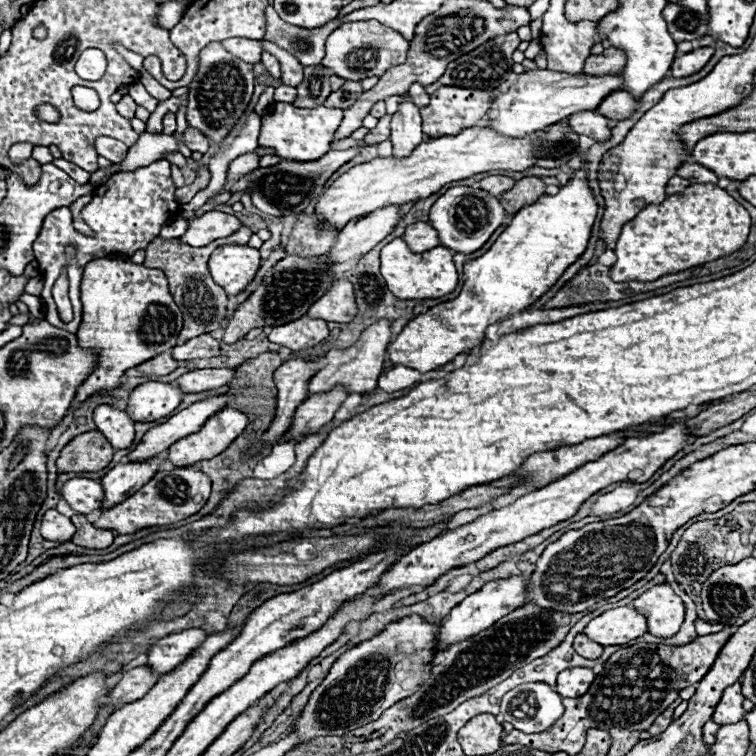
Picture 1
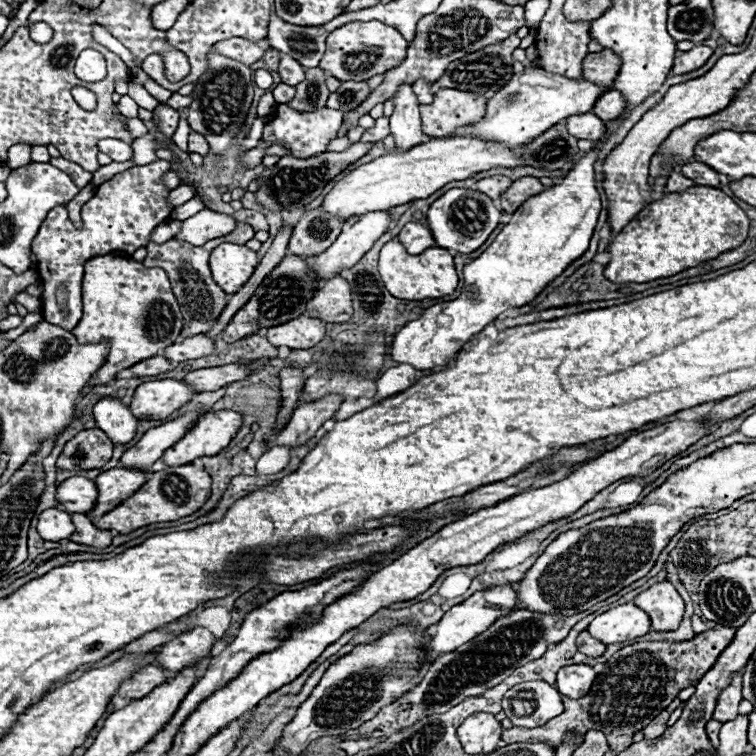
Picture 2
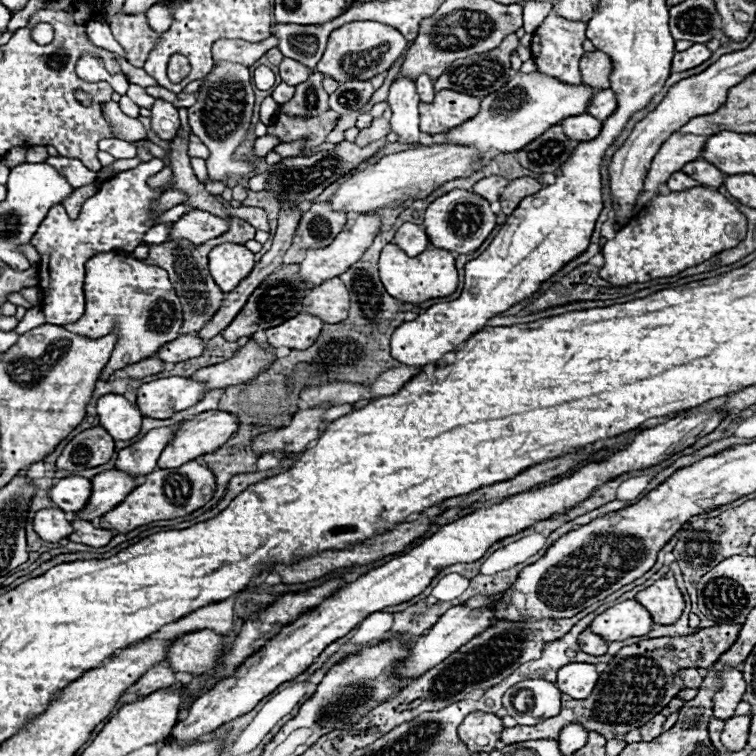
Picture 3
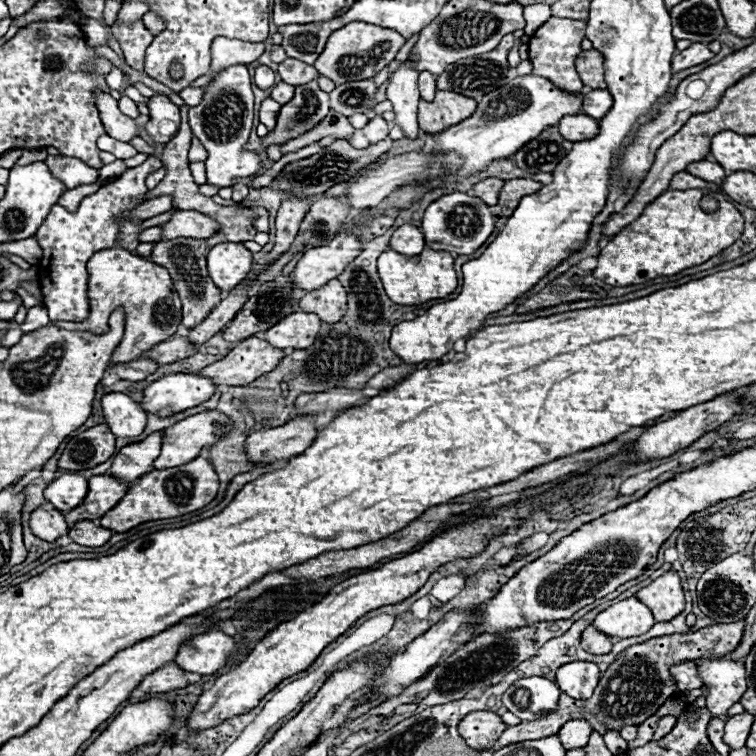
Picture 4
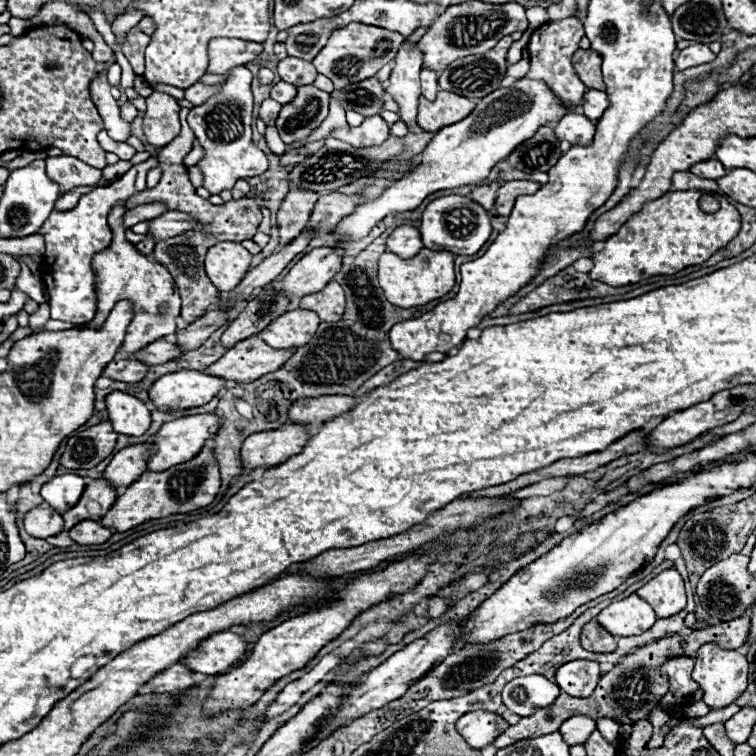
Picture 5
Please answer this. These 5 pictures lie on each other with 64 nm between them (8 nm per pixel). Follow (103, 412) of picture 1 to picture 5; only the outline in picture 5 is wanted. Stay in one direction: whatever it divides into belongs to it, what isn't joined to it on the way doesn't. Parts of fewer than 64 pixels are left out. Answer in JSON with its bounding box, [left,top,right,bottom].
[106,392,150,436]

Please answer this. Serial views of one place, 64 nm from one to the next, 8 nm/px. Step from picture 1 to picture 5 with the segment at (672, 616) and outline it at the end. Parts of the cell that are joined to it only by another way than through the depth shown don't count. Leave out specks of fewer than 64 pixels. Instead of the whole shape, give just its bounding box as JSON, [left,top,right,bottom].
[636,568,686,618]

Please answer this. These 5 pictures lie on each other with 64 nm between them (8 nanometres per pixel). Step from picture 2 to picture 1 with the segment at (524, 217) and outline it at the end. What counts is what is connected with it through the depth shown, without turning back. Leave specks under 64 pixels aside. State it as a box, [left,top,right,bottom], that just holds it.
[388,170,598,372]

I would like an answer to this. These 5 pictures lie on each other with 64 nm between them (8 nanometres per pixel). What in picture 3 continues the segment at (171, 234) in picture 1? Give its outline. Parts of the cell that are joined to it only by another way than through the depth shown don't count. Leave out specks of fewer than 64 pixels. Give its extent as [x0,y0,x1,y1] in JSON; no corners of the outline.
[144,224,171,244]

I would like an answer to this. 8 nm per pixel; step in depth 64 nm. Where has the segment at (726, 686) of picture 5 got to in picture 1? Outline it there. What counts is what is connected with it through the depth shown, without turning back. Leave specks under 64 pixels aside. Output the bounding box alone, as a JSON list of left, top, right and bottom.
[712,682,744,724]

